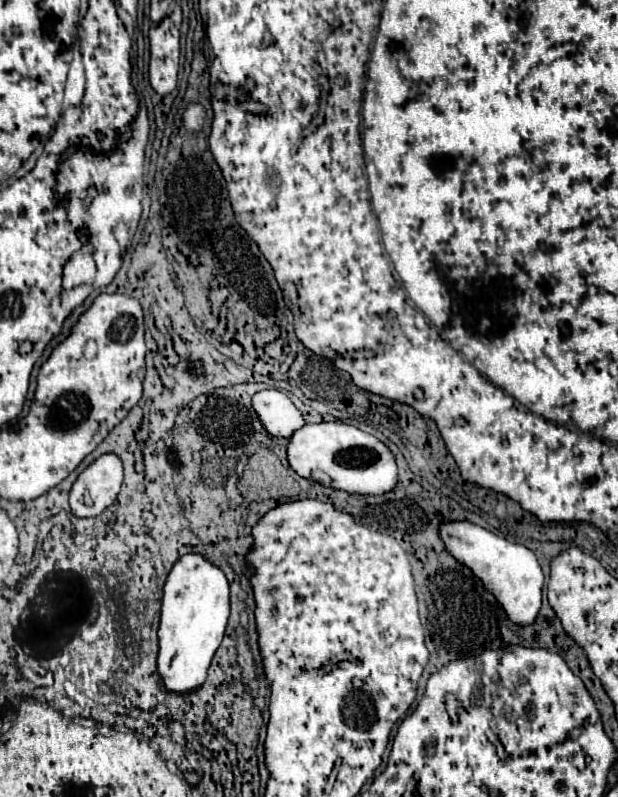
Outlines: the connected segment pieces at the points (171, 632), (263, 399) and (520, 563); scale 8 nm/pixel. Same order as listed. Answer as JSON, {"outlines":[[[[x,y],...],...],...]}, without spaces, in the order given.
{"outlines":[[[[202,555],[178,559],[166,579],[158,629],[158,673],[166,691],[186,695],[206,681],[210,661],[224,637],[230,615],[230,591],[224,573]]],[[[276,389],[258,391],[252,397],[252,407],[258,413],[262,427],[274,437],[290,437],[294,429],[300,429],[306,423],[288,395]]],[[[460,521],[454,525],[442,525],[442,541],[446,541],[446,549],[458,557],[466,567],[474,571],[476,577],[482,579],[484,587],[498,599],[508,619],[516,625],[532,625],[542,607],[542,587],[544,573],[538,565],[536,555],[524,547],[506,541],[470,521]]]]}

